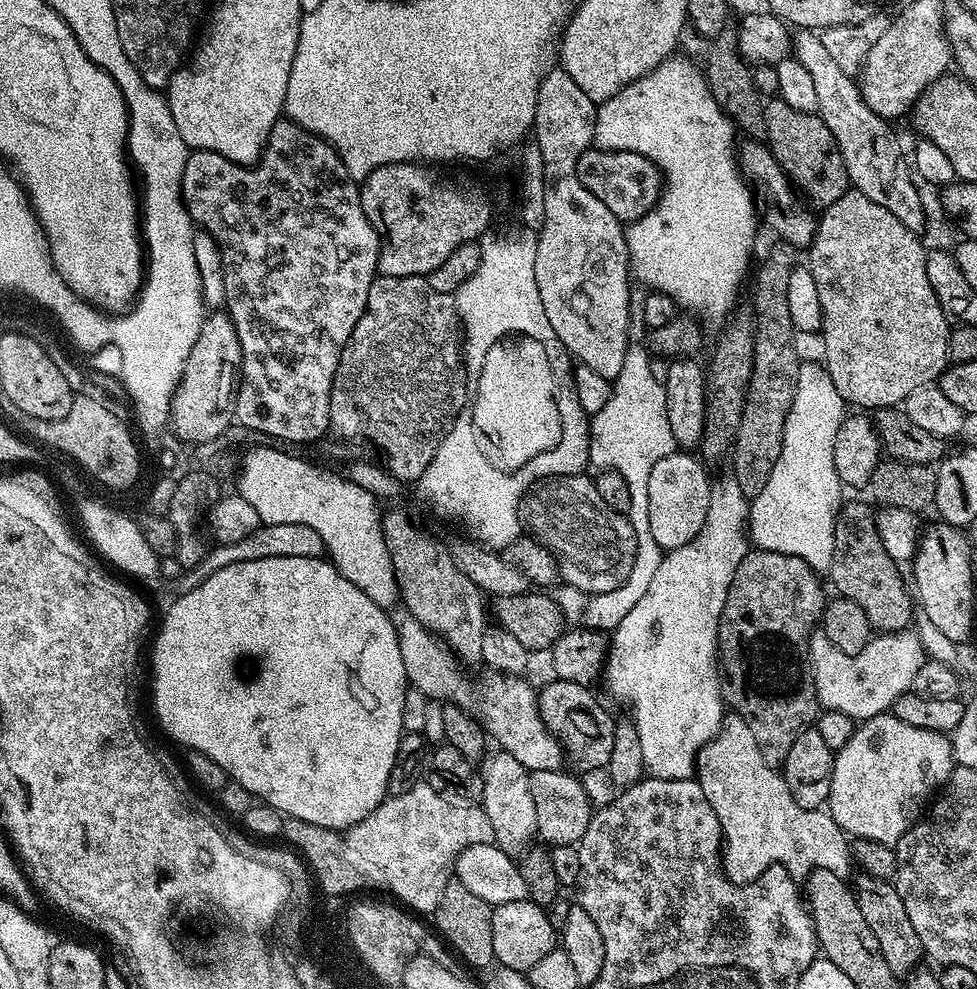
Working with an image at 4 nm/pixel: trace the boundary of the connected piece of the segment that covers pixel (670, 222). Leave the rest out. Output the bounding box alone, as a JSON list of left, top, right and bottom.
[595,54,758,325]

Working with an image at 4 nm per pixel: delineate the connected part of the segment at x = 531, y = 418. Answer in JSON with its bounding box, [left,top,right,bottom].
[470,334,561,471]

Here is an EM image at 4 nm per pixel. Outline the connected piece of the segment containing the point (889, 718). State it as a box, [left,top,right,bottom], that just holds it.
[826,711,954,846]

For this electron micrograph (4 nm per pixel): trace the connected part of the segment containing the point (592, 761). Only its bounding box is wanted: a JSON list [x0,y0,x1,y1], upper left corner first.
[536,678,617,769]

